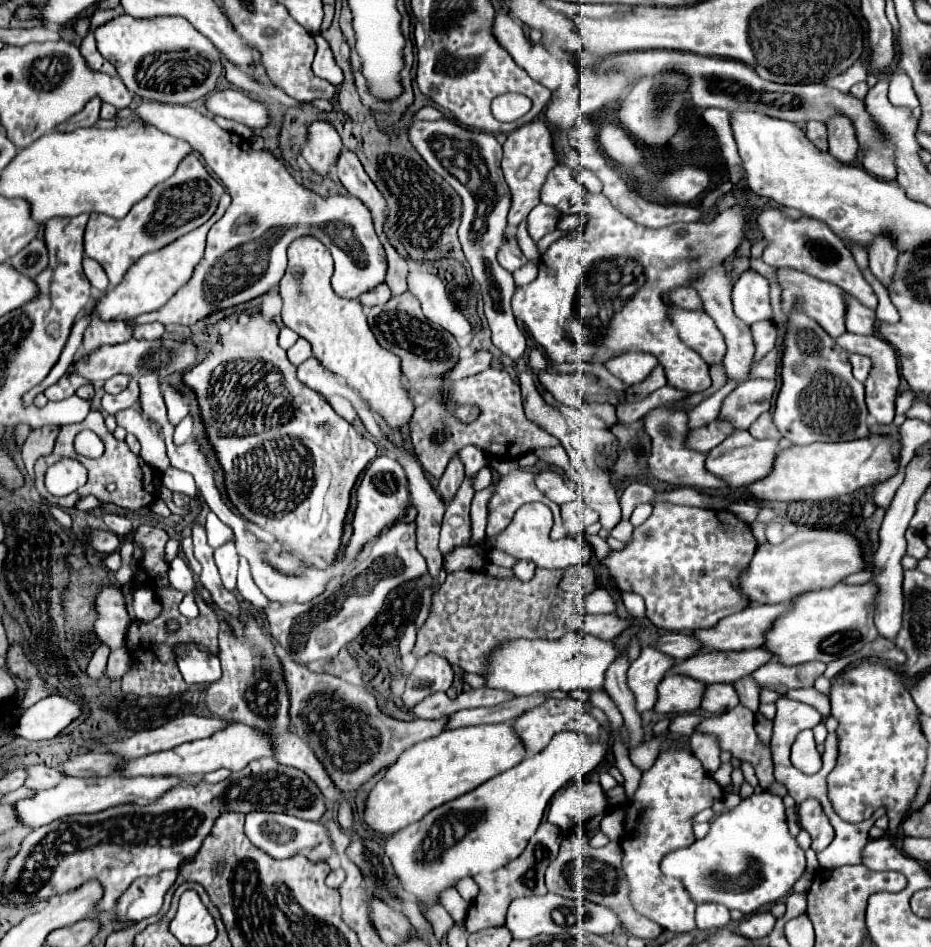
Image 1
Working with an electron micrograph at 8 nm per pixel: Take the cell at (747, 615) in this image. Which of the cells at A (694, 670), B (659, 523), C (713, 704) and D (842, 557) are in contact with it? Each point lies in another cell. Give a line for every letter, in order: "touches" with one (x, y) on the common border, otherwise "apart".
A: touches (740, 650)
B: touches (723, 618)
C: apart
D: touches (770, 603)

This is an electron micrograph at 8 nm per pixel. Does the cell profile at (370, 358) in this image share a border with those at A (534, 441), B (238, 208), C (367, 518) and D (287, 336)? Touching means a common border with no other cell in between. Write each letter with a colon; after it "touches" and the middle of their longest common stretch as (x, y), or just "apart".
A: touches (411, 416)
B: touches (333, 264)
C: apart
D: touches (293, 330)

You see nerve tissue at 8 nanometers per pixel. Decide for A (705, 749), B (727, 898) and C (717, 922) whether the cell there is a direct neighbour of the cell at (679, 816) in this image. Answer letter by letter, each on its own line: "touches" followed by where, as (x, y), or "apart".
A: touches (699, 760)
B: touches (682, 886)
C: touches (695, 917)

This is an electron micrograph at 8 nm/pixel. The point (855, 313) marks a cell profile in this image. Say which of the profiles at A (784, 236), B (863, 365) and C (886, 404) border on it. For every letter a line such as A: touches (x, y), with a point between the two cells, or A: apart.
A: touches (859, 301)
B: apart
C: touches (860, 334)

